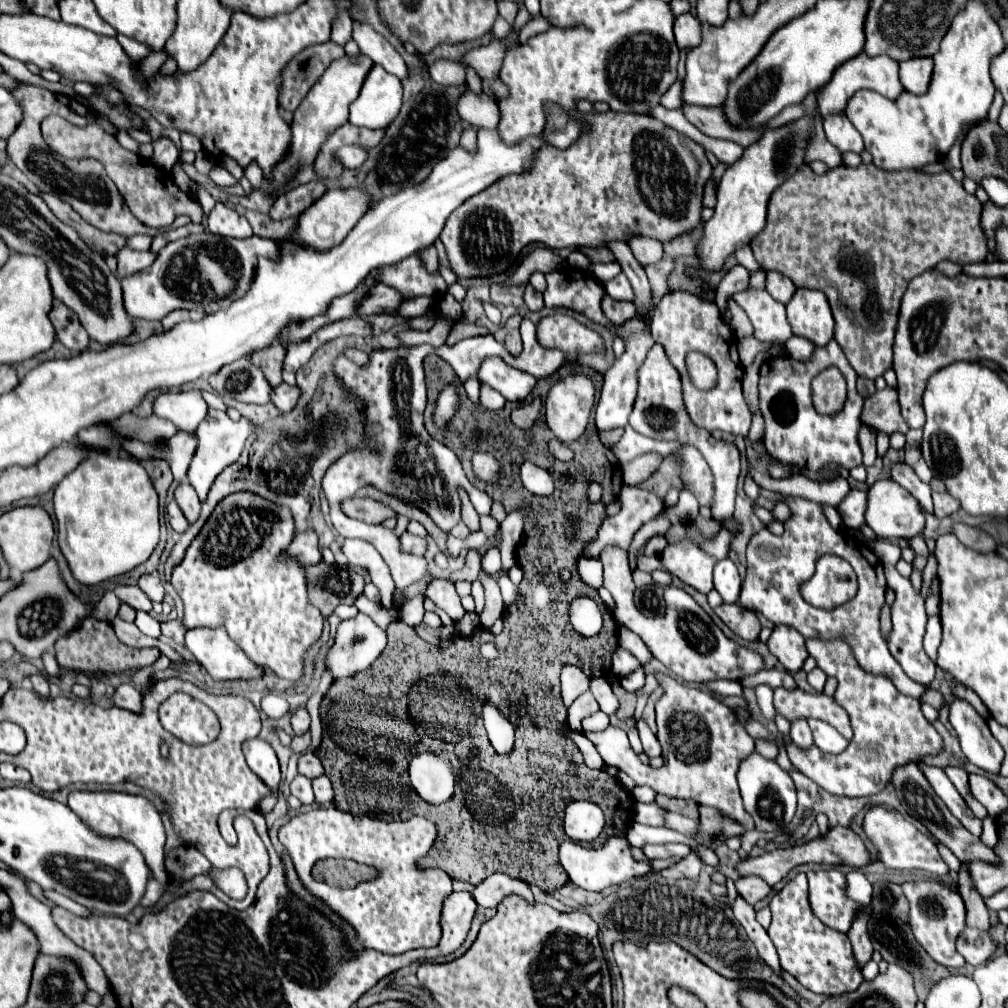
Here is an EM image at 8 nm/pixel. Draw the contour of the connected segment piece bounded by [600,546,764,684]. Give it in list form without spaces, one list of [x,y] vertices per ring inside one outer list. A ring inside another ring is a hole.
[[[607,546],[600,558],[604,564],[604,588],[614,596],[616,608],[614,614],[620,620],[620,626],[636,632],[648,650],[678,678],[684,678],[692,684],[702,684],[708,680],[740,680],[764,670],[764,658],[760,652],[730,640],[704,612],[704,608],[682,588],[668,586],[664,590],[666,614],[648,618],[638,612],[634,606],[636,586],[632,578],[628,555],[618,546]]]

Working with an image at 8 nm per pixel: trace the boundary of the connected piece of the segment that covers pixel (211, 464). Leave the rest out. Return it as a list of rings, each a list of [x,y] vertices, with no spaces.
[[[208,408],[208,414],[204,418],[204,422],[198,426],[196,430],[196,436],[198,436],[198,448],[196,448],[196,454],[192,458],[192,464],[190,464],[190,478],[188,482],[194,486],[196,494],[200,500],[204,500],[204,496],[208,494],[208,488],[212,486],[212,480],[232,462],[238,460],[242,448],[244,448],[244,442],[246,438],[256,430],[256,426],[248,420],[248,418],[240,418],[238,422],[232,422],[226,412],[222,410],[214,410],[214,408]]]

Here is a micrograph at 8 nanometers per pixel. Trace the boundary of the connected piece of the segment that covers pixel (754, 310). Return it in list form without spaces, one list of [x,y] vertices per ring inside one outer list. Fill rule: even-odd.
[[[766,290],[738,292],[732,296],[754,324],[754,336],[762,342],[786,344],[794,334],[786,320],[786,308]]]

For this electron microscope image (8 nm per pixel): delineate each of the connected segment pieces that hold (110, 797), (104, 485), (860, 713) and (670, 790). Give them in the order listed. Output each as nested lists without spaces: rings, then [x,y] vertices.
[[[74,790],[68,796],[68,806],[84,824],[88,824],[88,828],[92,832],[96,832],[100,836],[122,838],[126,842],[132,842],[144,854],[146,864],[152,868],[152,872],[156,876],[154,878],[156,888],[150,888],[150,884],[148,884],[140,904],[144,908],[156,906],[156,902],[164,894],[168,872],[164,868],[166,834],[164,834],[164,826],[160,820],[160,812],[154,808],[154,804],[150,800],[146,800],[144,796],[134,796],[134,794],[124,794],[124,792],[78,792],[78,790]]]
[[[90,452],[54,490],[58,542],[74,578],[98,584],[148,560],[160,540],[158,492],[138,460]]]
[[[806,640],[810,656],[828,676],[838,680],[834,700],[848,712],[854,738],[840,754],[824,754],[818,748],[800,750],[792,742],[786,744],[791,763],[810,776],[816,784],[840,796],[872,796],[878,794],[892,778],[892,770],[906,762],[916,762],[926,754],[936,754],[942,748],[942,738],[920,712],[920,702],[900,694],[884,676],[864,672],[842,640]]]
[[[660,674],[658,682],[666,690],[664,696],[656,702],[658,738],[664,756],[662,768],[642,764],[632,750],[626,731],[621,728],[608,726],[602,732],[586,732],[586,736],[596,744],[604,763],[608,767],[626,772],[636,782],[636,786],[646,784],[664,796],[714,806],[730,820],[746,826],[746,830],[754,830],[754,820],[744,810],[736,784],[740,762],[754,752],[754,742],[750,734],[738,722],[736,714],[726,704],[716,700],[708,690],[682,686],[666,674]]]

